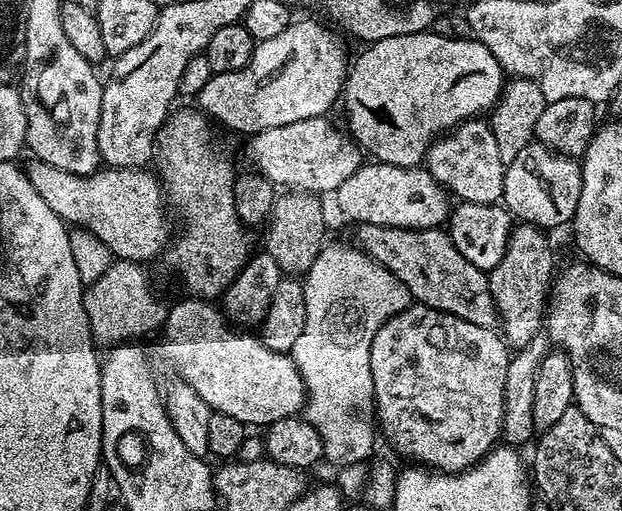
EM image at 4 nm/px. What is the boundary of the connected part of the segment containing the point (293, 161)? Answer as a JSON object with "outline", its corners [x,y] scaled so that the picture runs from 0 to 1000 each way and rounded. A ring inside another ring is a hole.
{"outline":[[[514,227],[405,260],[399,268],[405,335],[458,372],[540,378],[542,368],[551,364],[551,356],[558,356],[584,319],[582,292],[550,252],[548,258],[529,231]]]}

